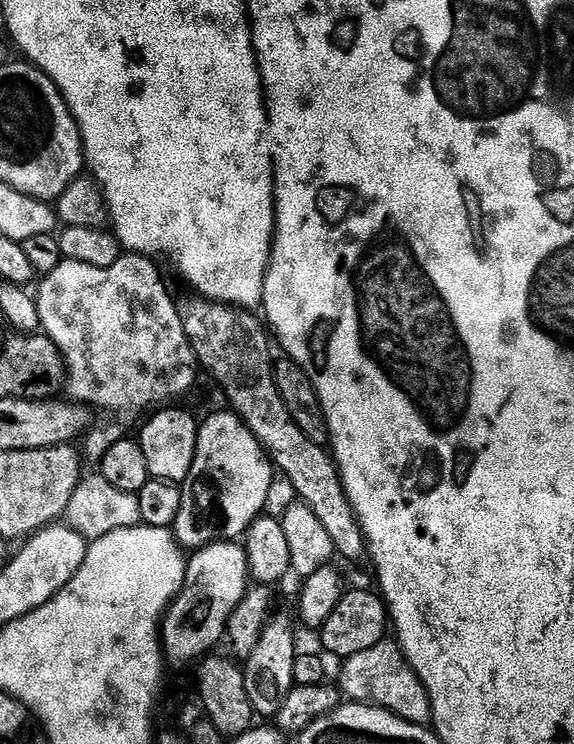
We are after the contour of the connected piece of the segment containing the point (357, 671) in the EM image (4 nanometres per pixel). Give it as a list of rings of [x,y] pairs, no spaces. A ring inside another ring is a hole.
[[[385,638],[378,645],[370,647],[369,650],[364,650],[360,654],[347,657],[343,664],[345,664],[345,666],[342,670],[342,684],[340,683],[340,686],[343,693],[346,696],[347,694],[349,695],[347,697],[351,701],[371,704],[373,707],[385,708],[389,712],[395,713],[396,716],[411,721],[413,721],[418,714],[418,711],[413,707],[414,704],[416,704],[420,710],[426,710],[431,707],[428,689],[425,688],[415,669],[412,668],[410,662],[408,662],[403,649],[397,641]]]

